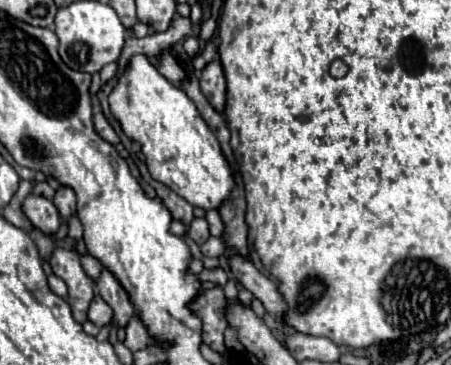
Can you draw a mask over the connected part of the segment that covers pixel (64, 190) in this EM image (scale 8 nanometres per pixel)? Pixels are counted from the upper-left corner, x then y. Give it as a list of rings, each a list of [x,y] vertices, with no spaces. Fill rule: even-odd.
[[[60,186],[56,196],[54,196],[54,206],[58,208],[60,216],[64,220],[68,220],[76,212],[76,194],[74,194],[74,190],[68,188],[68,186]]]

